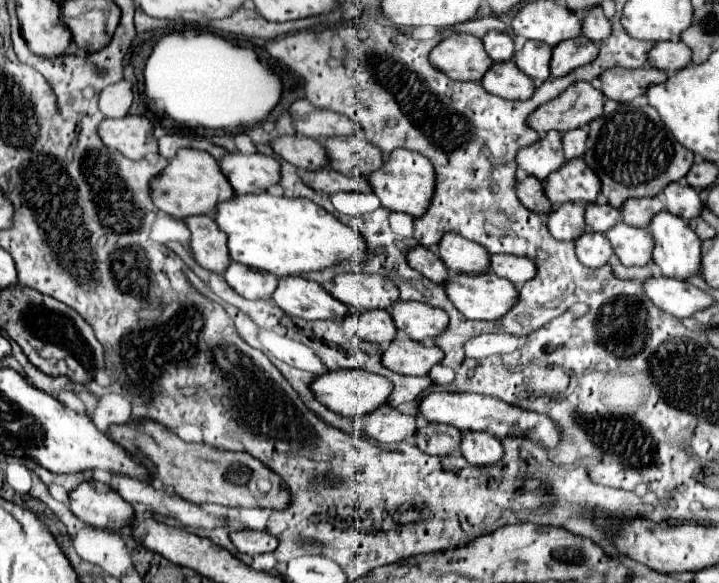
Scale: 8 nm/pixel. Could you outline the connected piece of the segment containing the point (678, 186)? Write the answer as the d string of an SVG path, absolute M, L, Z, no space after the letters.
M679 180L679 182L671 182L665 190L663 190L665 198L667 198L667 210L675 216L683 216L683 218L695 218L699 216L703 204L701 198L697 194L695 188L691 188L687 182Z

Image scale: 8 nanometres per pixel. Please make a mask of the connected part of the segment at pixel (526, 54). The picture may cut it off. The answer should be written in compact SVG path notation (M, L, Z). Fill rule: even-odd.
M527 40L525 46L515 52L513 62L521 72L525 72L533 80L547 80L549 76L549 60L551 60L551 46L539 44L535 40Z

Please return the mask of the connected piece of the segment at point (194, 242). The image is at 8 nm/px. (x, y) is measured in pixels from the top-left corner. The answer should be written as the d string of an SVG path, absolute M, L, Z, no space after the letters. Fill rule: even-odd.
M189 216L185 224L191 232L189 248L199 266L211 272L223 272L223 268L231 262L227 256L227 242L223 232L215 228L215 220L209 216Z

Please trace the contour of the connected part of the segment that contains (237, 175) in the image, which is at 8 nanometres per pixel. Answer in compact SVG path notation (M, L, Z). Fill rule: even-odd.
M231 152L221 158L221 172L235 194L267 190L271 184L279 182L279 162L265 154Z

